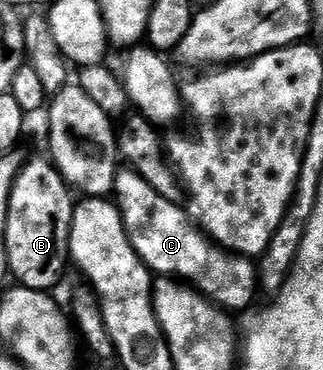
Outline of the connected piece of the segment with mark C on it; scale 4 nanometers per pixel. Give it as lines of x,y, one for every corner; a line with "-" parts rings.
131,169
117,170
114,202
120,208
130,241
149,271
160,277
187,281
229,312
244,311
251,305
258,284
257,264
249,256
233,253
213,242
192,222
192,216
180,203
162,197

